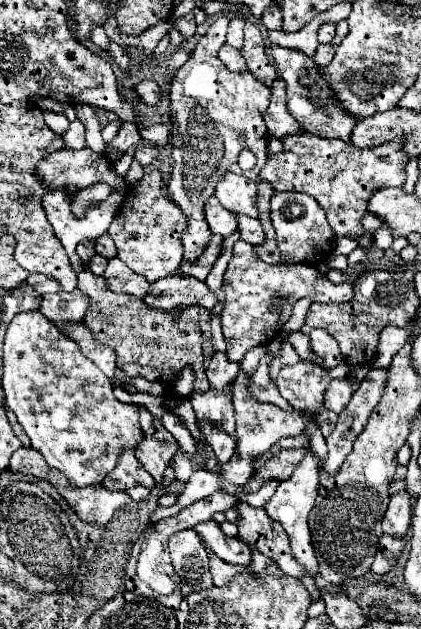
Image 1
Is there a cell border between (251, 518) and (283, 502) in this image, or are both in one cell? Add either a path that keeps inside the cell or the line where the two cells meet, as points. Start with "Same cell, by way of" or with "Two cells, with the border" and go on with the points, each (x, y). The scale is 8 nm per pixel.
Two cells, with the border (263, 508), (273, 521), (281, 523), (282, 528), (285, 529), (288, 535), (290, 550), (293, 552), (295, 559), (305, 566), (308, 574)

